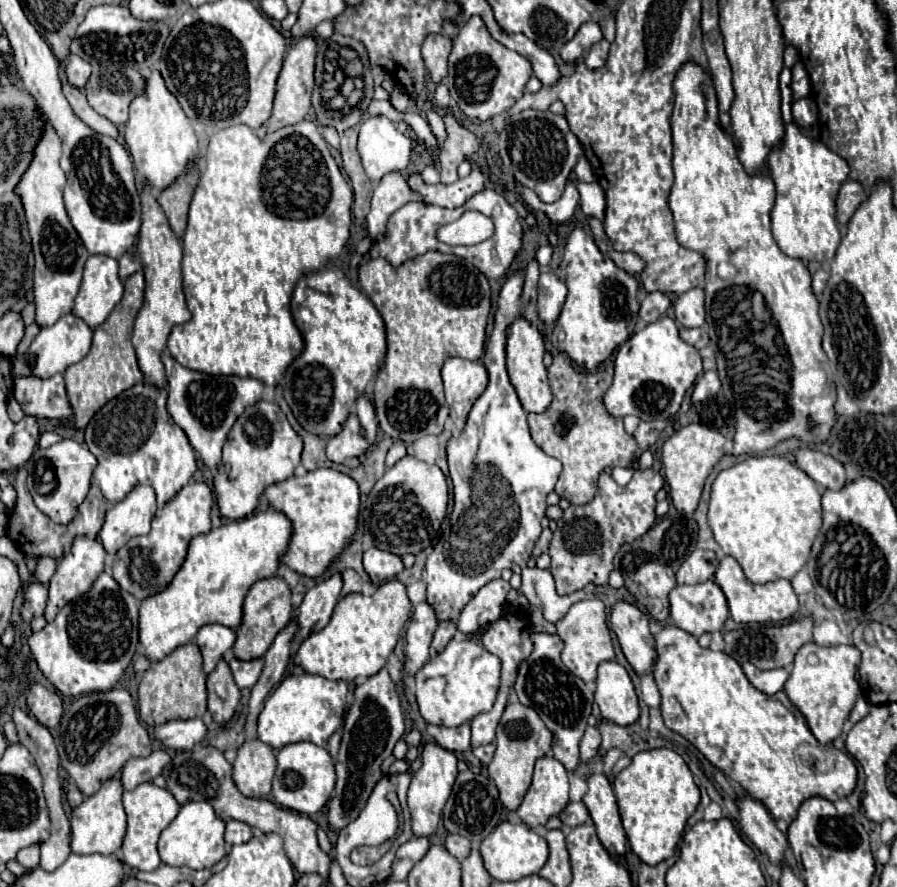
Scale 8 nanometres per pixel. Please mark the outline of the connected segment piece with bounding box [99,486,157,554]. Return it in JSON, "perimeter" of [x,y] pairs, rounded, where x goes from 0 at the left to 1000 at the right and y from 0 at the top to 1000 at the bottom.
{"perimeter":[[[153,548],[139,564],[126,568],[110,600],[110,609],[117,620],[122,625],[128,625],[148,604],[166,600],[166,591],[173,575],[173,555],[166,548]]]}

